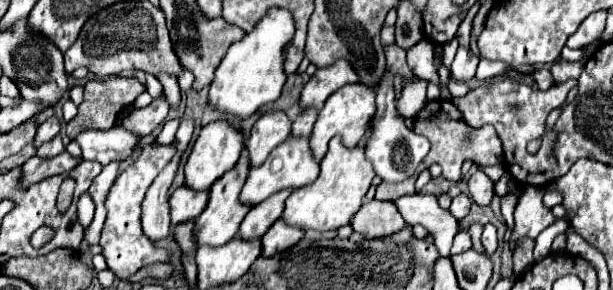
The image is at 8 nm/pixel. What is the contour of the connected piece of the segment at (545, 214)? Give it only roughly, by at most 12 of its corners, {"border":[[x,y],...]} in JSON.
{"border":[[522,188],[510,250],[556,222],[544,188]]}

